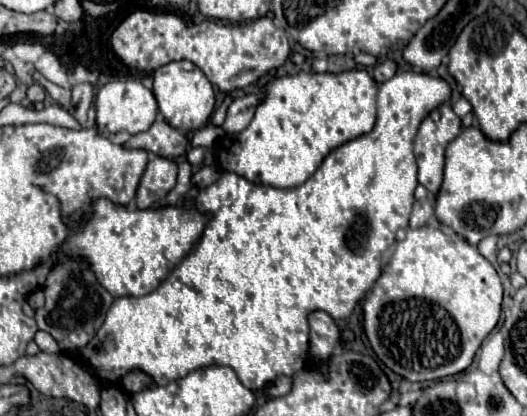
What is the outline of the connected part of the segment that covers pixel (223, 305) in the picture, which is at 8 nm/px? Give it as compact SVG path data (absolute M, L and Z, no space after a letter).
M414 70L394 74L388 82L382 82L378 88L378 118L376 118L374 130L360 138L354 138L354 140L342 144L340 148L336 148L334 152L330 152L324 158L322 166L302 186L282 190L282 188L274 188L274 186L248 182L246 178L242 178L234 172L222 172L220 180L216 180L214 184L210 184L208 188L204 188L196 194L196 208L200 212L210 212L212 218L206 224L206 230L204 230L202 238L198 240L198 244L192 248L192 252L170 272L170 276L154 292L140 296L140 298L134 298L134 296L116 298L108 310L108 318L104 320L104 326L100 326L100 330L96 332L96 338L92 338L92 342L88 342L88 346L80 352L80 356L84 356L90 362L90 366L96 370L98 378L102 378L106 382L120 382L122 376L126 376L128 372L142 370L148 376L152 376L154 382L160 386L164 386L172 380L184 378L188 372L192 372L196 368L230 366L236 370L240 382L246 388L264 390L276 376L282 376L282 374L292 376L294 372L302 370L304 362L308 358L308 314L312 310L324 310L332 318L348 318L352 314L354 306L358 304L358 300L370 290L370 286L382 274L382 252L386 252L394 244L396 232L408 226L408 218L410 218L412 204L414 204L414 190L418 186L416 158L412 152L412 142L414 142L420 122L430 114L430 110L434 110L436 106L450 100L450 94L452 92L450 92L448 82L442 80L440 76L430 76L426 72L414 72Z

